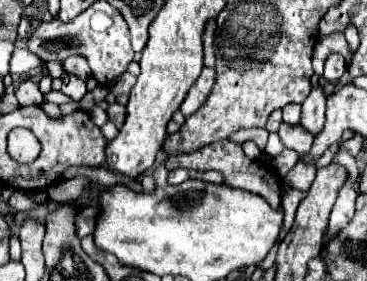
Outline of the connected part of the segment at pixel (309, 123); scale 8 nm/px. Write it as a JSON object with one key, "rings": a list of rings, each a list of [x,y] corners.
{"rings":[[[318,86],[310,92],[310,96],[306,98],[306,102],[302,104],[302,118],[300,118],[300,126],[310,132],[310,134],[318,134],[324,128],[324,112],[326,112],[326,94],[324,90]]]}

